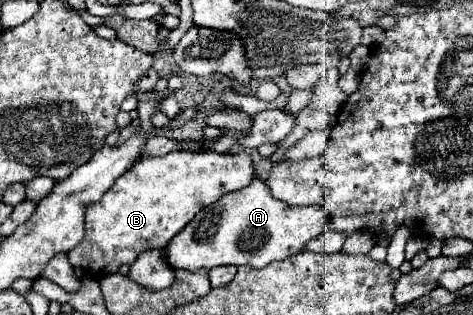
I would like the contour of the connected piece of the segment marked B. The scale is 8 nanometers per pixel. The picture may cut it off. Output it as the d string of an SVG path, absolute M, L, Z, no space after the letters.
M172 151L162 157L142 157L116 179L100 201L86 207L86 235L68 253L68 259L74 267L90 273L116 273L120 265L132 265L140 251L166 247L202 207L214 203L228 191L246 187L252 175L252 159L248 153Z

